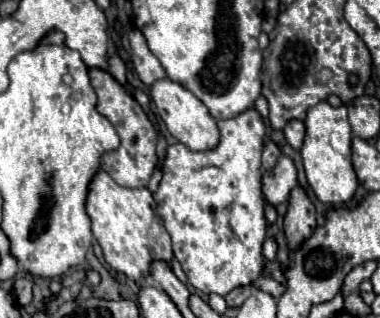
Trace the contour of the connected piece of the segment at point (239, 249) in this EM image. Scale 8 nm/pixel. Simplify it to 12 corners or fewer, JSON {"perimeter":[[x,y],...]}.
{"perimeter":[[265,125],[167,149],[153,193],[189,283],[227,295],[263,271]]}

